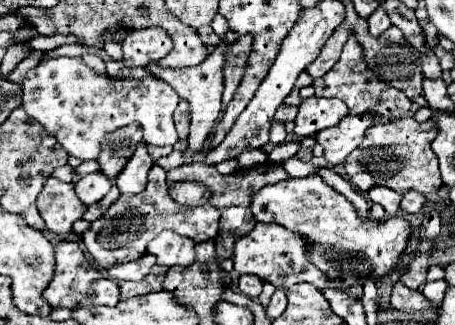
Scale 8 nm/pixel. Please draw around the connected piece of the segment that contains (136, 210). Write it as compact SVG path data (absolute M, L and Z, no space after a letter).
M154 165L148 175L148 185L138 195L122 195L100 219L92 223L92 227L82 235L82 241L88 247L92 259L102 267L110 267L110 263L128 263L140 259L146 253L148 241L152 241L158 233L172 229L180 235L194 239L196 243L208 241L216 237L220 221L220 211L206 203L204 207L188 207L176 203L166 189L166 173L160 165Z

